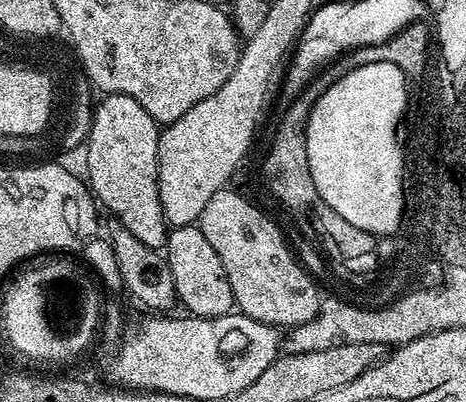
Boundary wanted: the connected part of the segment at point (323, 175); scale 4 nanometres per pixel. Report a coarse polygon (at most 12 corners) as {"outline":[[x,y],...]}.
{"outline":[[361,65],[308,119],[313,185],[358,226],[395,216],[409,79]]}

